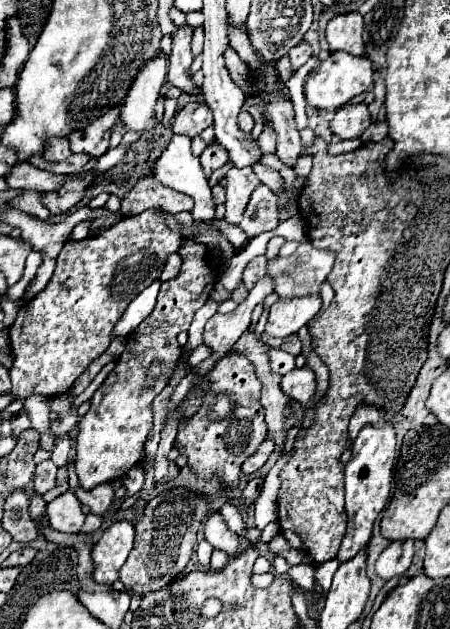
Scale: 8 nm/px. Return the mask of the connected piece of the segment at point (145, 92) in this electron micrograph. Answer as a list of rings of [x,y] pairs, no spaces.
[[[163,52],[149,58],[139,68],[131,90],[127,90],[127,98],[119,104],[121,118],[131,132],[153,132],[157,128],[153,106],[159,98],[159,90],[165,82],[165,56]]]

